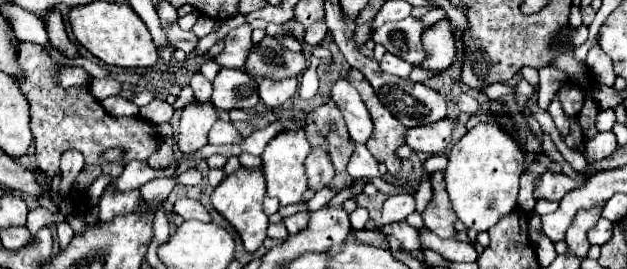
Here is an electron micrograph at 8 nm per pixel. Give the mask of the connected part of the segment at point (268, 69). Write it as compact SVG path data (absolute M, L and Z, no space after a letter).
M264 37L258 45L252 45L244 71L256 79L288 79L298 77L306 67L302 51L290 51L278 43L276 37Z

